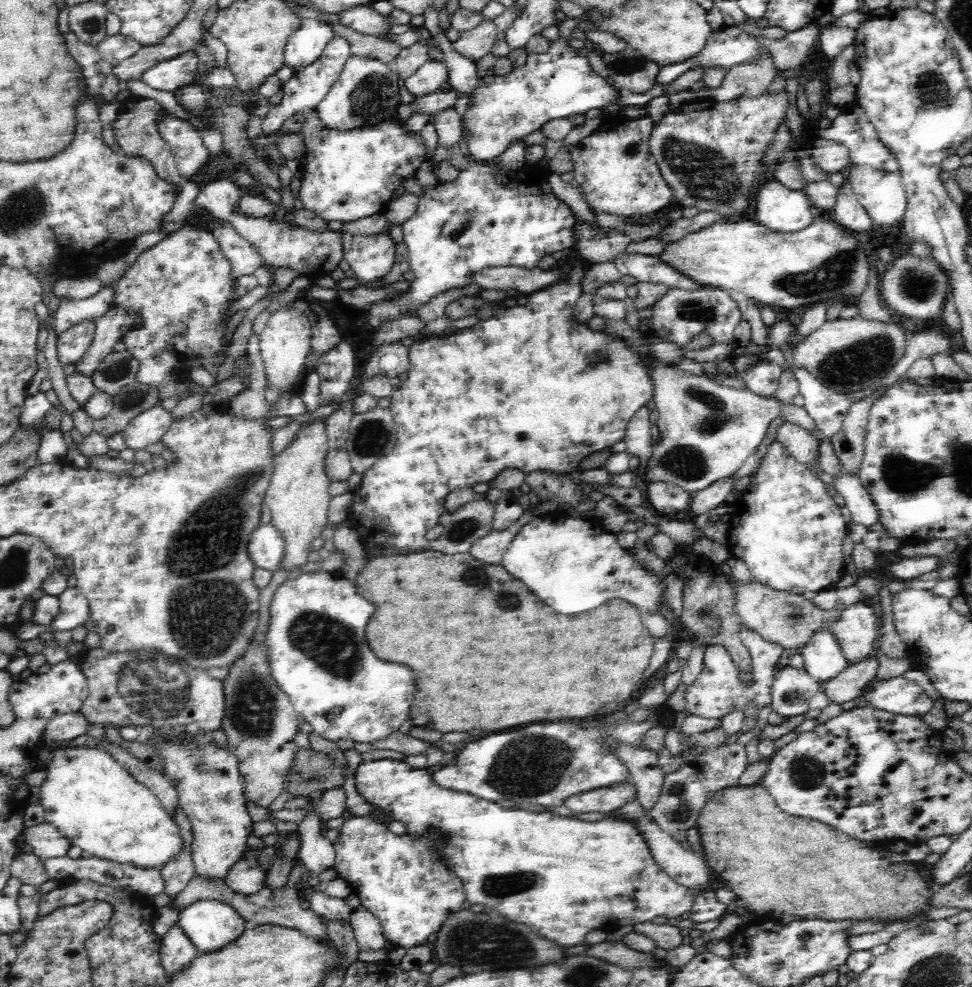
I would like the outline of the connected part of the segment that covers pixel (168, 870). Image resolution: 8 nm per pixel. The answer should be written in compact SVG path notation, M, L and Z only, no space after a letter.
M180 805L175 808L174 819L182 827L182 839L184 839L184 848L172 856L165 866L161 869L162 877L165 880L165 893L170 898L178 896L188 882L195 876L195 867L191 855L191 842L193 841L192 832L190 831L187 818L185 818L184 811L181 810Z

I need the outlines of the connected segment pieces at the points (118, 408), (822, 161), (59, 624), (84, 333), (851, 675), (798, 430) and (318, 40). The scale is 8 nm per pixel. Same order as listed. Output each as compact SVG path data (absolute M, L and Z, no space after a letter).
M135 380L112 397L112 412L104 418L94 420L93 431L106 438L116 432L123 432L134 416L152 408L158 404L158 400L158 387L146 386Z
M820 136L814 141L809 153L814 163L827 174L845 173L852 164L848 148Z
M73 584L62 594L59 594L60 612L54 622L52 628L55 632L74 631L78 626L83 626L90 615L88 600L85 599Z
M84 320L70 326L57 336L57 356L62 364L75 364L91 345L95 335L95 321Z
M876 658L849 665L838 676L824 681L821 690L834 704L841 705L861 695L865 684L876 676L879 661Z
M785 422L778 428L775 440L781 441L791 455L798 462L806 465L810 471L816 472L817 468L821 470L821 466L819 466L820 452L817 451L821 441L805 428Z
M316 18L301 19L300 28L290 35L285 46L285 71L318 60L324 47L334 36L328 22Z

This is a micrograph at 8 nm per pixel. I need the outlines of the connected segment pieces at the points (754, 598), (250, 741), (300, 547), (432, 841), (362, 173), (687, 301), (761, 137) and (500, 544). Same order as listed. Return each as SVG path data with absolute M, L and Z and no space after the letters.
M758 580L752 584L738 584L736 586L737 615L741 622L752 632L758 633L764 640L775 641L782 644L784 650L800 652L804 644L810 640L810 636L817 632L822 625L834 625L840 610L836 608L822 611L811 600L806 600L802 595L783 592L778 589L770 589L766 584L760 584Z
M252 640L247 654L228 667L228 676L223 679L226 706L220 730L226 733L228 748L239 759L248 800L268 808L283 792L293 754L299 748L294 737L300 732L304 720L297 714L288 695L273 682L266 658L265 642Z
M314 421L302 426L287 448L274 459L274 475L267 488L268 505L272 513L271 523L286 537L286 556L278 570L292 571L297 575L302 564L306 564L312 540L322 534L328 524L328 504L332 497L329 493L330 479L324 468L328 452L328 435L325 421Z
M375 813L350 817L344 820L339 829L339 839L333 844L336 862L332 875L352 885L353 893L361 900L361 904L378 917L383 926L383 933L390 942L404 948L428 944L429 936L437 933L444 921L461 909L460 906L465 900L465 890L460 879L442 865L441 832L435 830L414 839L404 833L396 835L388 829L386 821Z
M310 111L304 113L302 127L300 135L306 140L307 146L304 156L306 172L301 178L302 185L298 197L304 209L327 221L354 222L359 218L382 213L382 208L402 191L404 180L416 178L420 166L428 160L426 144L420 132L406 130L404 122L398 118L367 129L338 131L324 129L315 111Z
M669 288L653 304L653 315L651 316L652 326L650 331L662 339L674 342L678 346L688 344L700 332L706 332L712 336L712 345L701 350L691 350L686 354L686 358L703 362L724 362L732 361L740 348L734 337L734 328L743 320L739 305L734 297L725 289L711 288Z
M784 89L777 95L742 96L728 102L691 101L670 108L652 130L650 150L672 189L673 201L680 207L716 212L727 220L750 217L754 196L771 177L764 163L789 104Z
M514 524L506 530L492 529L486 536L476 540L469 553L476 559L488 564L501 564L503 552L518 533L520 528Z

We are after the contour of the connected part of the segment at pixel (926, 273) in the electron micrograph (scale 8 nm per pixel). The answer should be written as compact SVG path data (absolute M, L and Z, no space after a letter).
M906 254L902 258L896 258L882 276L880 284L882 284L878 292L880 303L892 310L892 314L901 321L907 318L917 318L922 322L931 323L943 320L942 304L946 295L951 294L949 276L932 259L932 256L920 259Z

